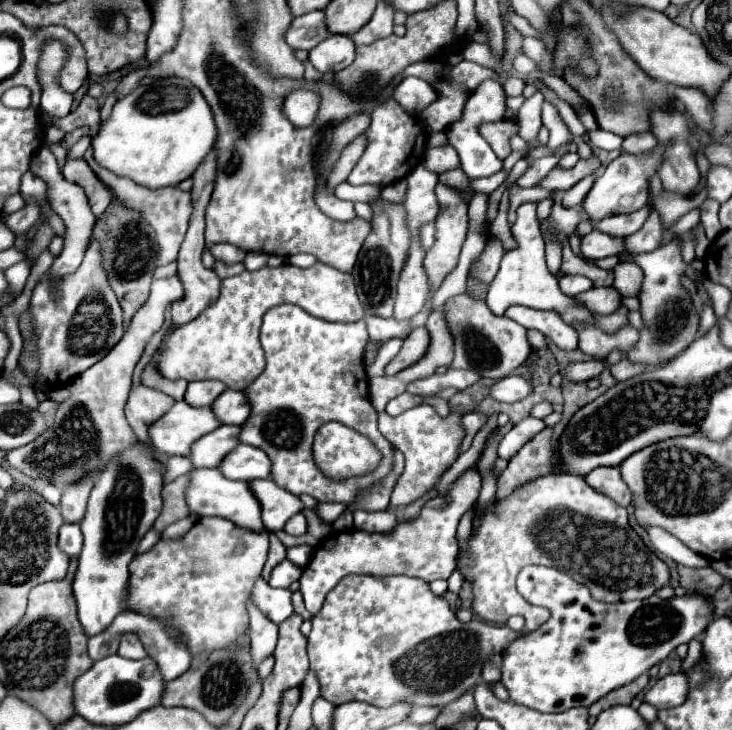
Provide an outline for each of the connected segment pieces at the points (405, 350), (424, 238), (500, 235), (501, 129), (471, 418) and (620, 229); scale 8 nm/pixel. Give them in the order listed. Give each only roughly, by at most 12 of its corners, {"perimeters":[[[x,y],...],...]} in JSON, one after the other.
{"perimeters":[[[425,327],[413,329],[399,355],[385,367],[395,375],[419,361],[429,345]],[[435,223],[419,227],[419,243],[429,251],[435,241]],[[505,190],[492,235],[505,250],[517,247],[508,224],[509,192]],[[513,121],[481,125],[483,139],[499,159],[511,153],[509,137],[519,131]],[[469,413],[463,417],[465,439],[461,451],[471,447],[477,431],[487,423],[487,415]],[[651,209],[613,215],[595,227],[619,237],[641,229]]]}

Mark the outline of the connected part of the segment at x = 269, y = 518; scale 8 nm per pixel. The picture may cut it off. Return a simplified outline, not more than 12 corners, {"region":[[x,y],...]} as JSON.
{"region":[[273,479],[249,485],[267,531],[283,529],[303,511],[301,499]]}

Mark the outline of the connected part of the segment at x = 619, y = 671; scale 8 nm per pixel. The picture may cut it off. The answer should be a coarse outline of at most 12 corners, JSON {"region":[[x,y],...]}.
{"region":[[541,565],[551,619],[503,651],[511,701],[589,707],[703,635],[701,593],[599,603]]}

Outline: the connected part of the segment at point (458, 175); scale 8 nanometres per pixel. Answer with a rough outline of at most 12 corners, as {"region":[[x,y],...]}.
{"region":[[453,169],[439,177],[441,183],[451,181],[455,187],[477,191],[469,185],[469,179],[461,169]]}

